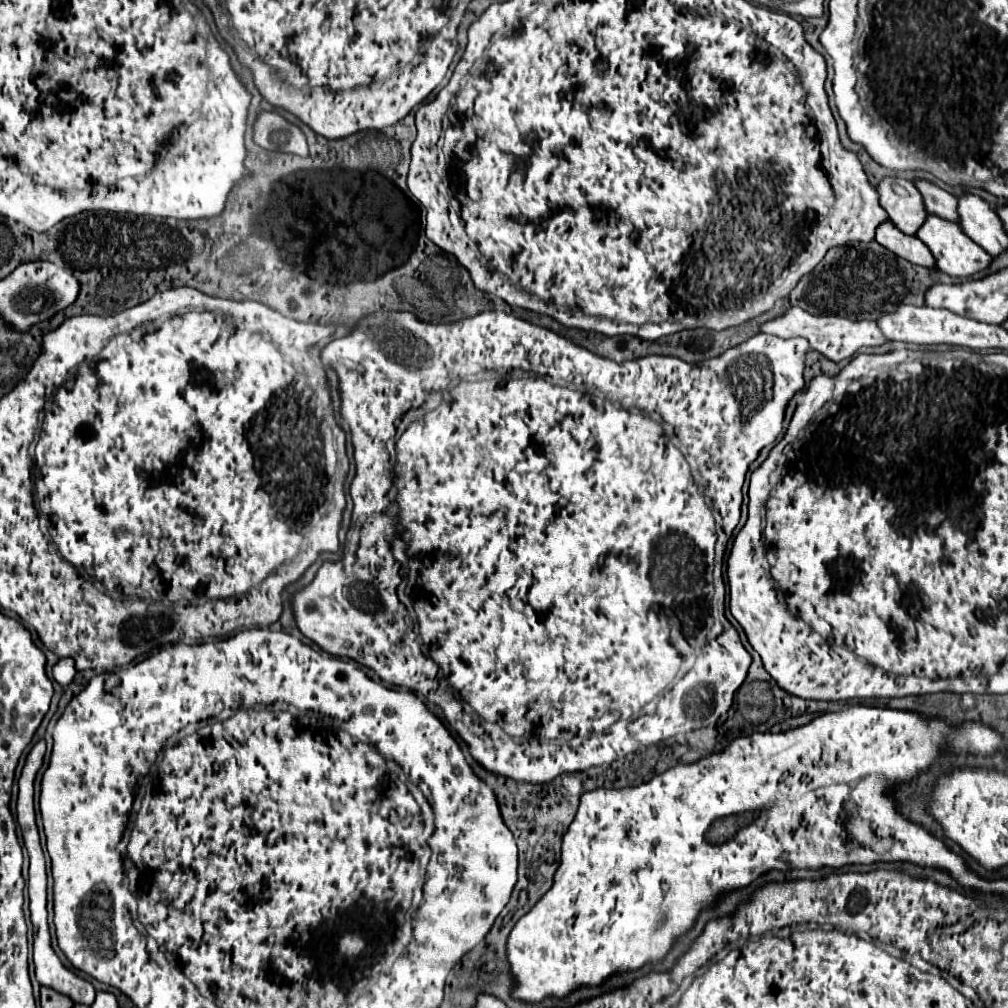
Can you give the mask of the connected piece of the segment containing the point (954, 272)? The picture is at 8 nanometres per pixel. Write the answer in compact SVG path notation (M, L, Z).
M928 215L926 223L920 227L920 231L916 233L918 239L922 243L928 245L928 249L932 251L934 259L936 259L936 267L950 275L950 277L972 277L984 269L990 267L990 261L992 261L992 255L988 255L980 245L976 245L962 229L960 225L954 225L946 219L940 219L936 215Z

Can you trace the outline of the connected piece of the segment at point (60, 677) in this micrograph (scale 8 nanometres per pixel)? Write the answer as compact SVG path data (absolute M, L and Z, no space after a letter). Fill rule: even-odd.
M60 659L60 661L52 667L52 679L54 679L56 683L60 683L62 687L72 681L74 673L76 673L76 669L74 669L74 661L72 661L72 659Z

